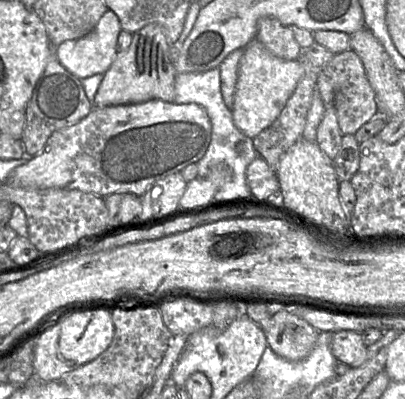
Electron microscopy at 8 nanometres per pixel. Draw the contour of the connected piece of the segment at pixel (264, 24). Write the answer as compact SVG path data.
M270 16L260 18L257 26L256 39L273 55L288 61L298 60L304 50L296 42L290 26Z

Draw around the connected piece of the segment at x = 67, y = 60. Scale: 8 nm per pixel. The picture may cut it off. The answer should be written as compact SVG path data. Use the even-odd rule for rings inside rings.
M108 9L90 33L58 45L57 58L79 79L104 74L118 53L117 39L121 30L117 15Z

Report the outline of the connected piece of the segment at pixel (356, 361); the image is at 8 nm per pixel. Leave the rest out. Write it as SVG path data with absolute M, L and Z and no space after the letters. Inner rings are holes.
M352 330L334 332L330 348L338 362L351 368L361 366L367 358L367 346L360 332Z

